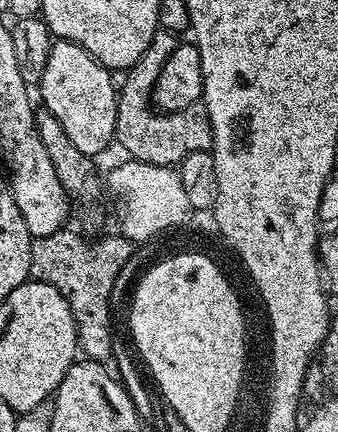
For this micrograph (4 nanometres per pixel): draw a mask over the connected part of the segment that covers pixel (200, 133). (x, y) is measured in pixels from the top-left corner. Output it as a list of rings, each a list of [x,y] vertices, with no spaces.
[[[159,28],[152,36],[152,44],[144,48],[144,56],[136,60],[136,64],[128,70],[128,81],[124,88],[117,91],[118,111],[116,112],[116,128],[114,136],[117,145],[127,150],[129,157],[144,164],[177,167],[192,152],[210,150],[214,144],[210,117],[205,105],[189,106],[169,112],[159,112],[152,105],[154,85],[160,76],[160,68],[168,64],[168,56],[176,52],[179,35]]]

